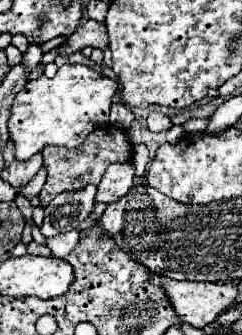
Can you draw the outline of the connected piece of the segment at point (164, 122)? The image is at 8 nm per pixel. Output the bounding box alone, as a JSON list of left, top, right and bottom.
[146,113,172,131]

